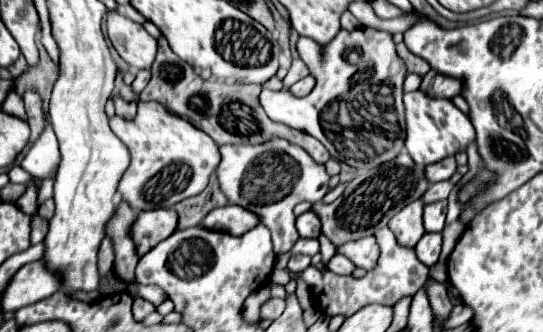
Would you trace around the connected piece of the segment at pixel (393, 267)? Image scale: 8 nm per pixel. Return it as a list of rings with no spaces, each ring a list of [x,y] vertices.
[[[382,228],[376,232],[376,240],[380,244],[380,260],[378,266],[368,272],[364,278],[354,278],[354,276],[340,276],[334,272],[320,272],[316,268],[306,268],[304,272],[290,272],[290,278],[302,278],[314,294],[316,306],[324,314],[342,314],[342,316],[352,316],[356,310],[360,310],[366,304],[386,304],[394,306],[402,296],[414,296],[426,282],[430,268],[426,264],[420,264],[416,250],[414,248],[404,248],[402,244],[396,244],[396,236],[392,236],[390,228]]]

